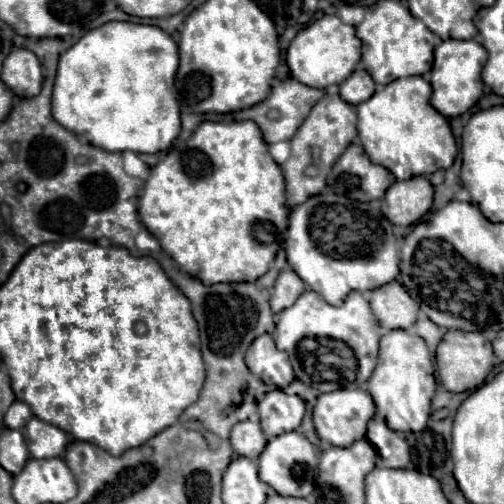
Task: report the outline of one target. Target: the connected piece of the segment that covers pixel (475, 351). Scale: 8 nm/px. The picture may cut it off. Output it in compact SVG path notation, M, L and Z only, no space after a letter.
M448 330L436 350L438 376L440 376L442 386L450 392L468 392L468 390L480 388L484 384L488 372L492 370L492 360L494 360L492 346L480 332Z

